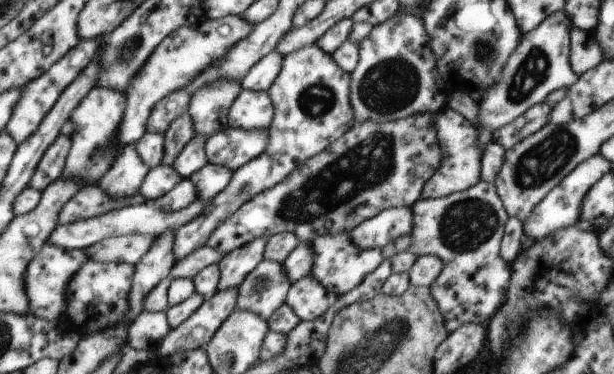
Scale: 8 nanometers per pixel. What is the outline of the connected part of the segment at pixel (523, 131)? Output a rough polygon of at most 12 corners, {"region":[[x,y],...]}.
{"region":[[543,102],[496,129],[492,141],[505,151],[550,123]]}

